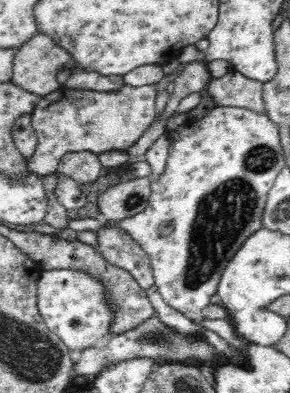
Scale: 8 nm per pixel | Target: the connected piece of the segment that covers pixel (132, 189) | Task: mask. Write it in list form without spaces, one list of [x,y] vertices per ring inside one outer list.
[[[139,178],[139,180],[133,180],[133,182],[121,182],[121,184],[109,188],[107,192],[103,192],[99,196],[99,208],[101,208],[101,214],[105,218],[109,218],[108,224],[117,224],[119,221],[133,218],[133,216],[144,212],[149,203],[150,186],[150,178]]]

